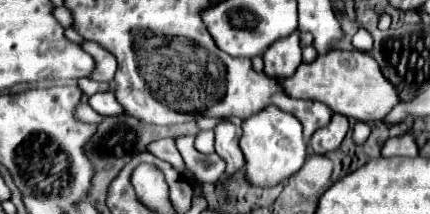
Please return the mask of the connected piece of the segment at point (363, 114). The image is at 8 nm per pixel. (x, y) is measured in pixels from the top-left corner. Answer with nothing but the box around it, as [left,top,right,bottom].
[282,51,400,121]

